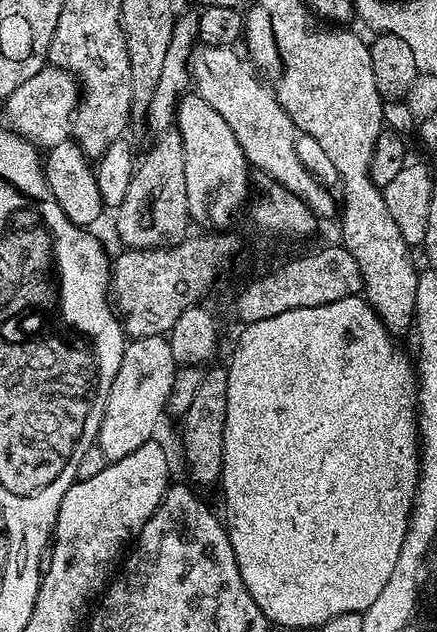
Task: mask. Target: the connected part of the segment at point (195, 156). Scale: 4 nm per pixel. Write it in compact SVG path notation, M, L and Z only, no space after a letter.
M187 94L178 102L176 130L184 142L184 182L191 221L195 225L203 224L206 230L229 229L226 227L237 218L242 207L242 211L247 207L252 196L252 166L246 161L240 142L236 142L232 126L202 96Z

